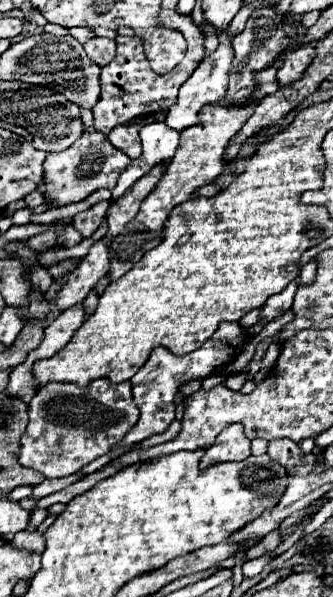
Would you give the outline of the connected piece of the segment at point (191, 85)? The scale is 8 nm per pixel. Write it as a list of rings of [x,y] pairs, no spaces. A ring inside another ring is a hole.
[[[221,30],[217,34],[217,38],[219,38],[217,50],[213,54],[209,54],[199,64],[199,68],[191,74],[191,78],[179,88],[177,104],[175,104],[175,108],[169,108],[167,118],[165,118],[165,124],[169,128],[175,128],[175,130],[181,132],[183,128],[195,124],[195,116],[199,114],[199,108],[203,108],[203,104],[215,104],[215,102],[219,102],[225,96],[227,82],[229,82],[229,70],[231,70],[231,62],[233,62],[233,46],[231,46],[233,36],[229,34],[229,30]]]

